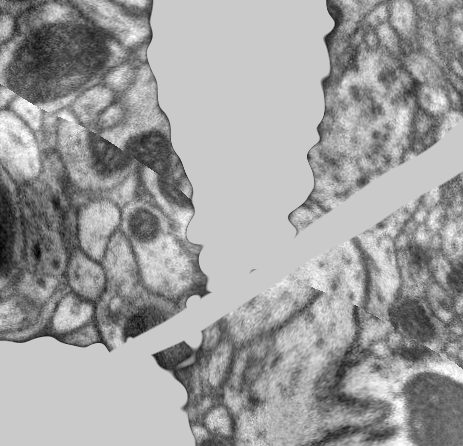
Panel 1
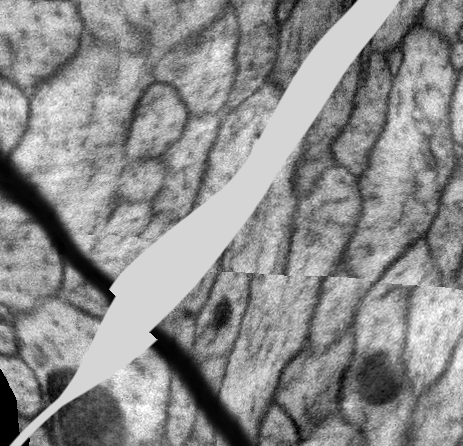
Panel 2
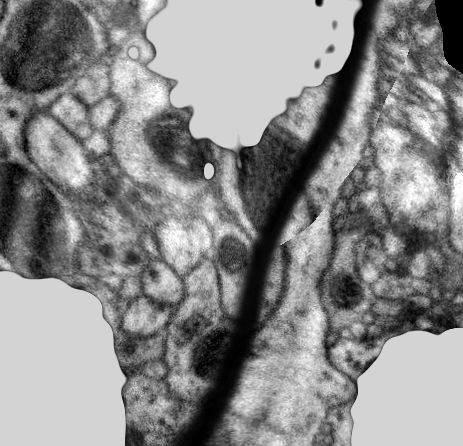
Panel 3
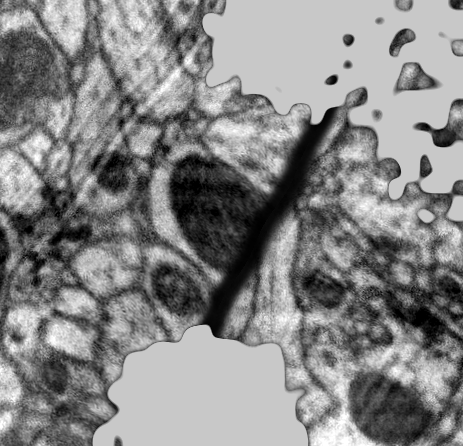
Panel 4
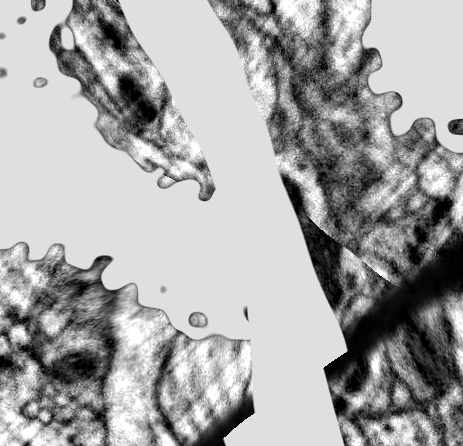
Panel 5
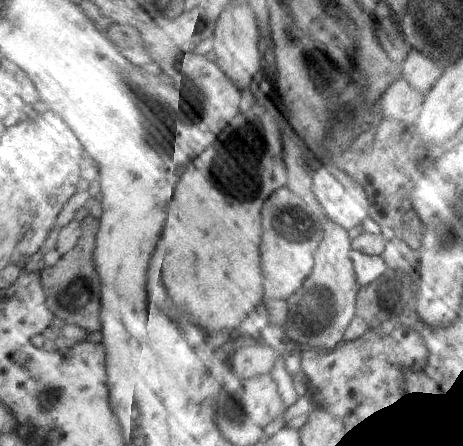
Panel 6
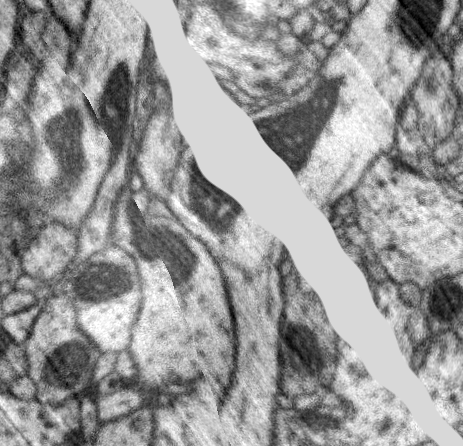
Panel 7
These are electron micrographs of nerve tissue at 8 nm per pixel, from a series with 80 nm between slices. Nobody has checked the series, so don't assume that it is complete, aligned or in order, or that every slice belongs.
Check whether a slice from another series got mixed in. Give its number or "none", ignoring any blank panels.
2

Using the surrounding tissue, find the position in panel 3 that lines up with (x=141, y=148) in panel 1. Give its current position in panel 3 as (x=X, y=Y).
(x=170, y=136)

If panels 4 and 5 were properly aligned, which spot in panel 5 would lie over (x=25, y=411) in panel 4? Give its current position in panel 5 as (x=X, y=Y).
(x=462, y=417)

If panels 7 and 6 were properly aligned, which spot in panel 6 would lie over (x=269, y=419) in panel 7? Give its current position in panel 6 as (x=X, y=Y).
(x=120, y=359)

